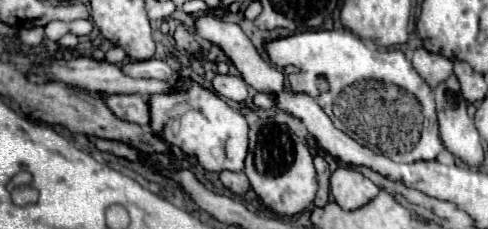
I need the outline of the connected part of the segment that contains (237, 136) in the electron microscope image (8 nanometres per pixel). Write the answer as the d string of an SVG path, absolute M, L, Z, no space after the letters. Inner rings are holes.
M208 96L204 98L206 102L202 104L202 108L198 110L186 110L180 118L182 118L182 126L180 126L180 118L172 118L164 124L162 130L162 138L172 144L178 146L182 152L186 152L188 156L196 156L196 160L200 160L200 166L208 172L222 172L222 170L232 170L232 172L240 172L244 170L244 158L248 152L248 124L244 120L244 116L240 112L236 112L234 108L228 106L228 102L224 102L218 96ZM206 114L222 114L222 116L230 116L230 118L222 118L222 120L212 120Z

